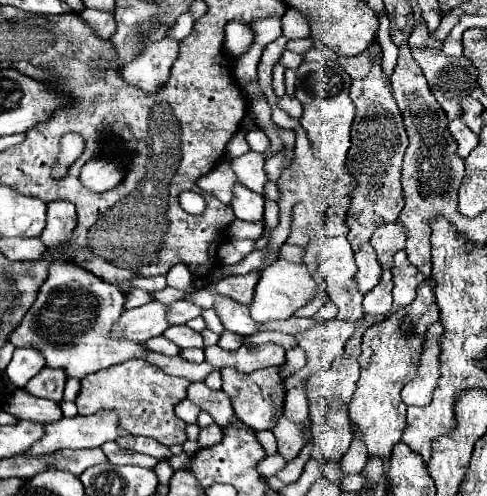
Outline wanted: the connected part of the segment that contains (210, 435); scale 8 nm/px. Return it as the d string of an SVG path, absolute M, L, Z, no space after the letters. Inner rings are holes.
M213 423L213 425L205 427L205 429L201 429L197 443L199 443L201 447L211 447L211 445L219 443L219 441L221 441L221 437L223 437L223 431L221 431L221 427Z

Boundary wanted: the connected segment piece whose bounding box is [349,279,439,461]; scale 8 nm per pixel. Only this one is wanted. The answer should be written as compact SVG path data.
M427 279L419 285L417 297L411 305L397 309L387 317L387 321L373 325L363 335L363 353L359 355L361 377L357 381L355 395L349 403L349 417L359 427L363 443L371 457L389 461L391 449L401 441L405 429L405 403L401 401L403 383L415 377L419 351L425 341L425 331L431 323L439 321L439 309L435 303L435 281Z

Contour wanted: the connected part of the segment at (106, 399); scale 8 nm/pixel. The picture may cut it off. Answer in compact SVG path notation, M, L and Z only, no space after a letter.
M143 359L125 361L109 369L91 373L81 379L81 393L77 397L79 415L91 415L101 409L111 409L119 417L119 427L131 435L151 437L167 447L185 443L185 421L175 415L175 405L187 397L187 379L163 375Z

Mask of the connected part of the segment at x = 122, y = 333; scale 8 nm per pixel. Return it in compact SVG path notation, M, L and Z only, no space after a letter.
M151 301L143 307L123 311L117 323L111 327L113 339L129 339L133 343L145 343L151 337L161 335L169 325L165 321L167 305Z

